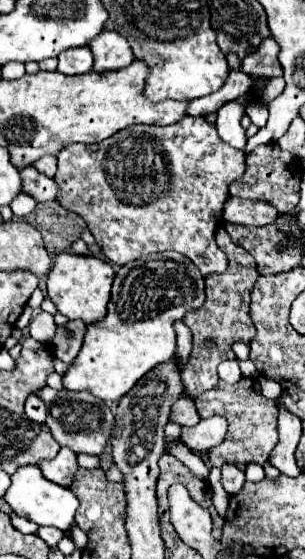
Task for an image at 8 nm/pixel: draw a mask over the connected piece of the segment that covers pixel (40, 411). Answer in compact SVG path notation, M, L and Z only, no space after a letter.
M30 395L28 401L25 402L25 413L30 421L35 423L44 423L47 417L48 408L36 395Z

